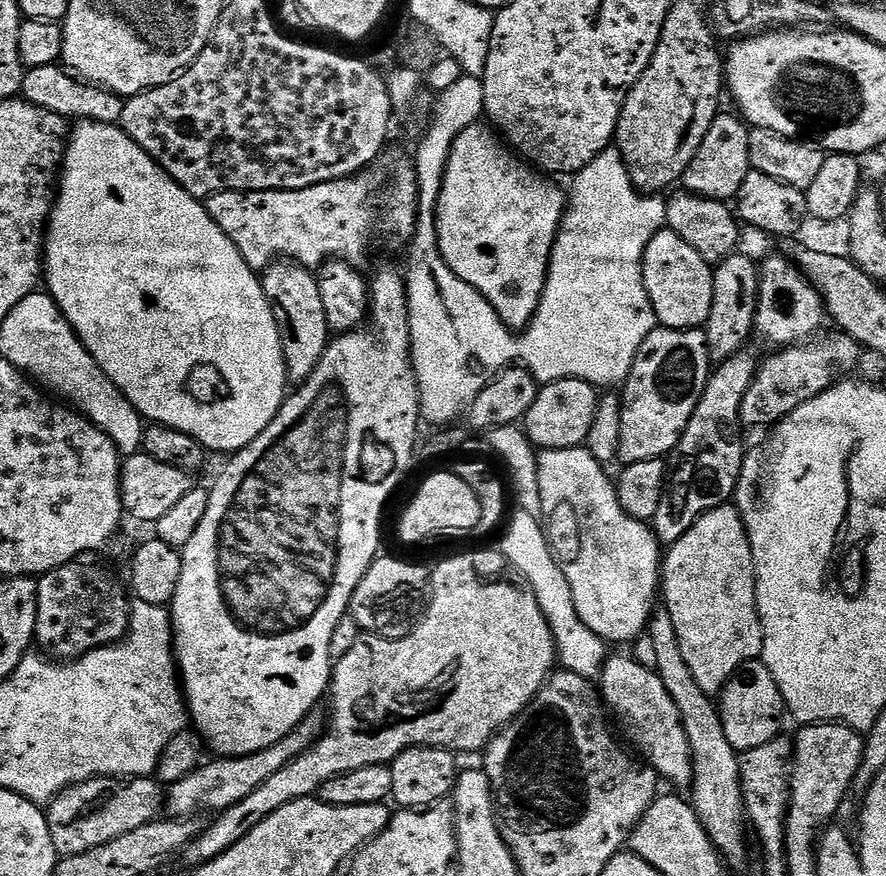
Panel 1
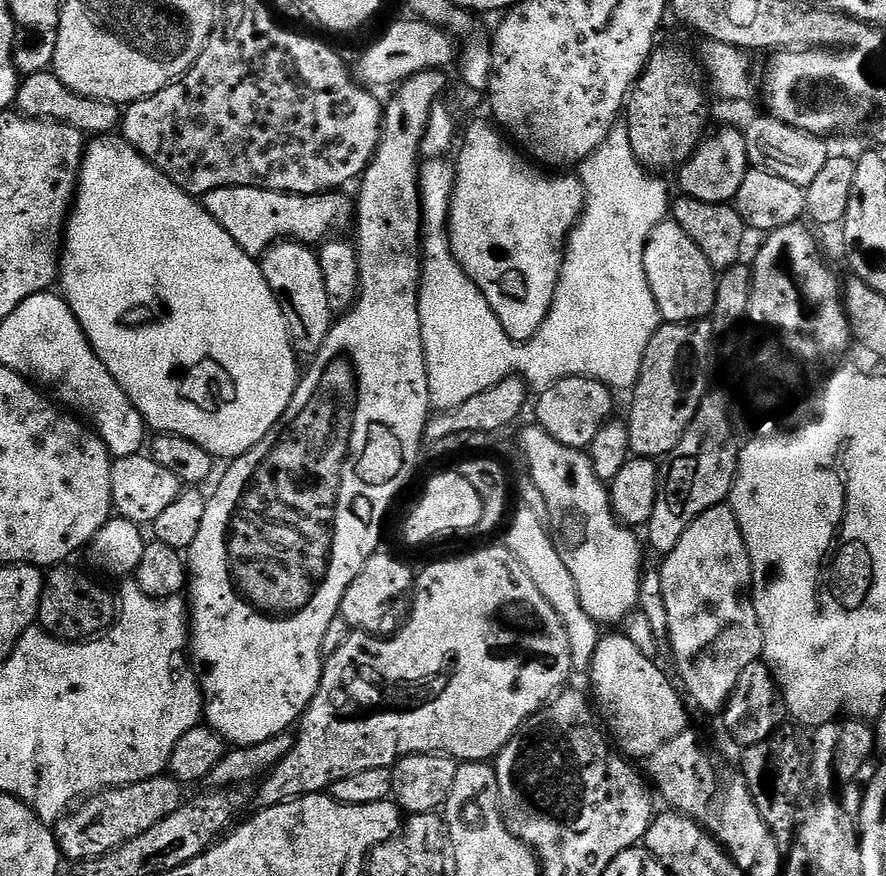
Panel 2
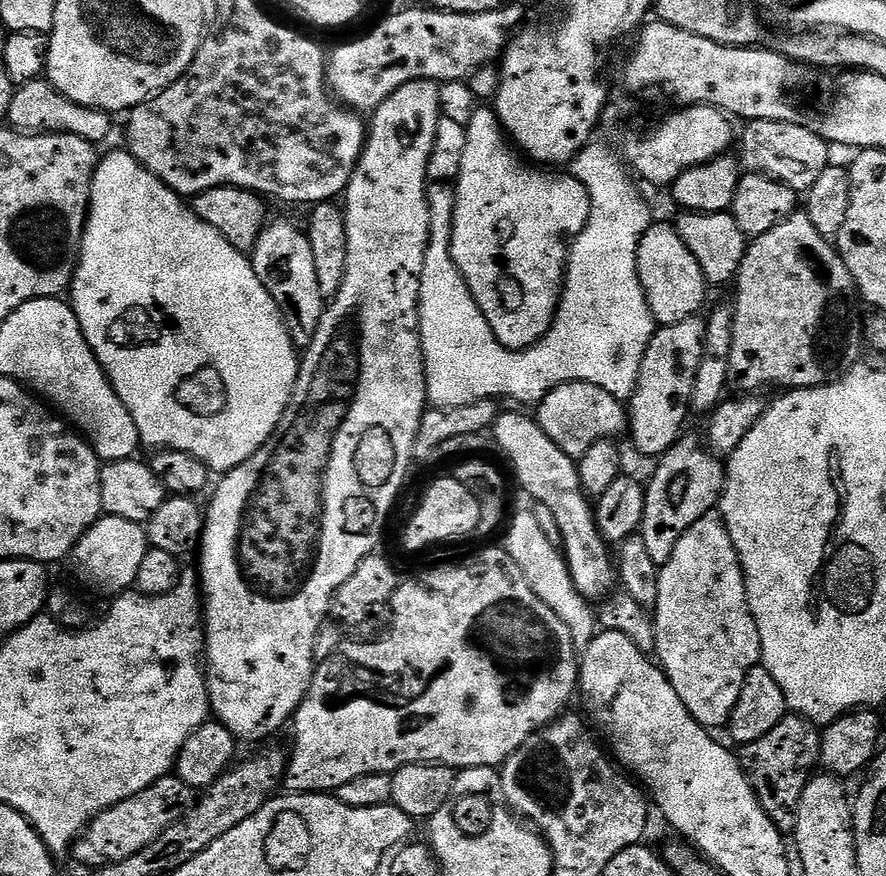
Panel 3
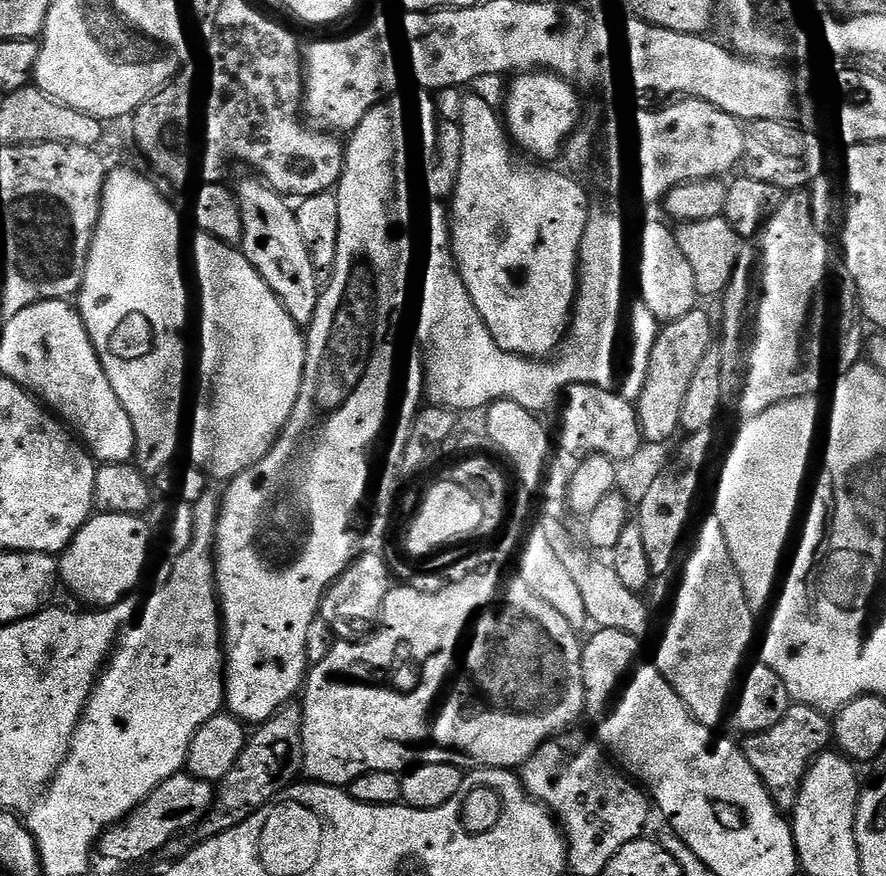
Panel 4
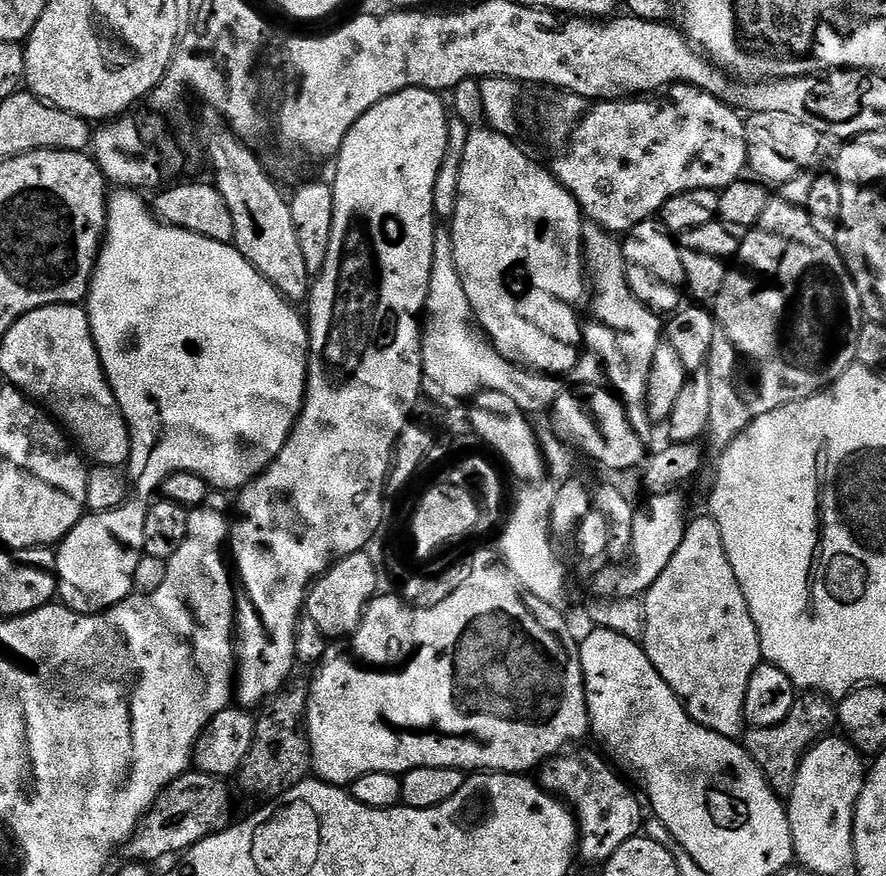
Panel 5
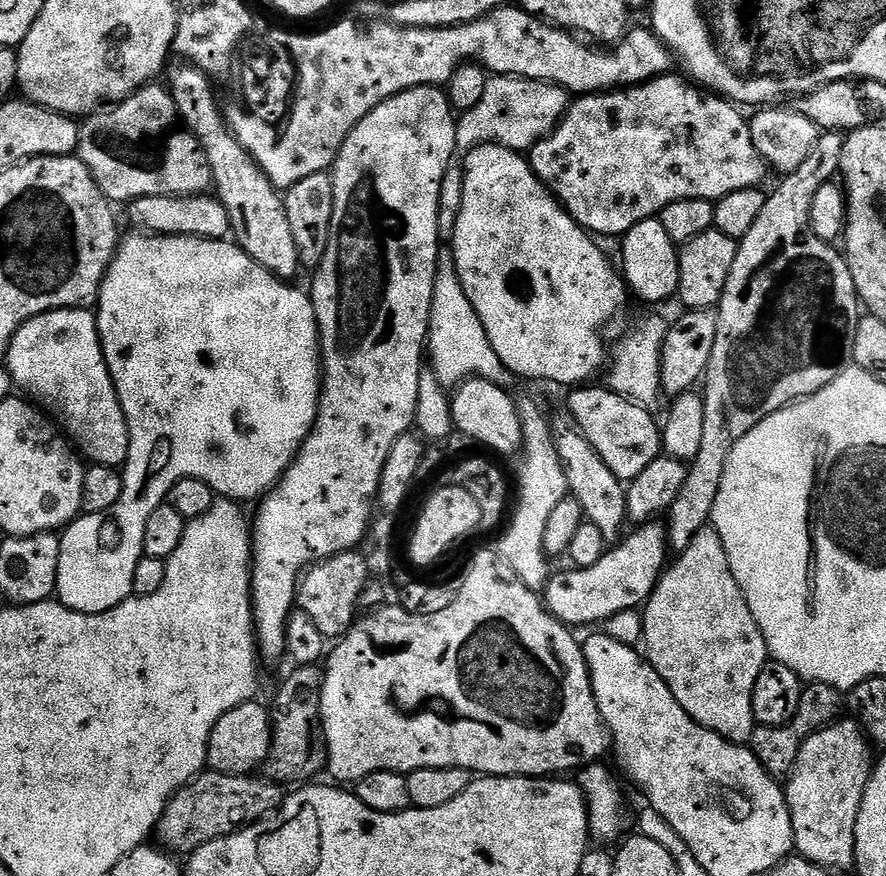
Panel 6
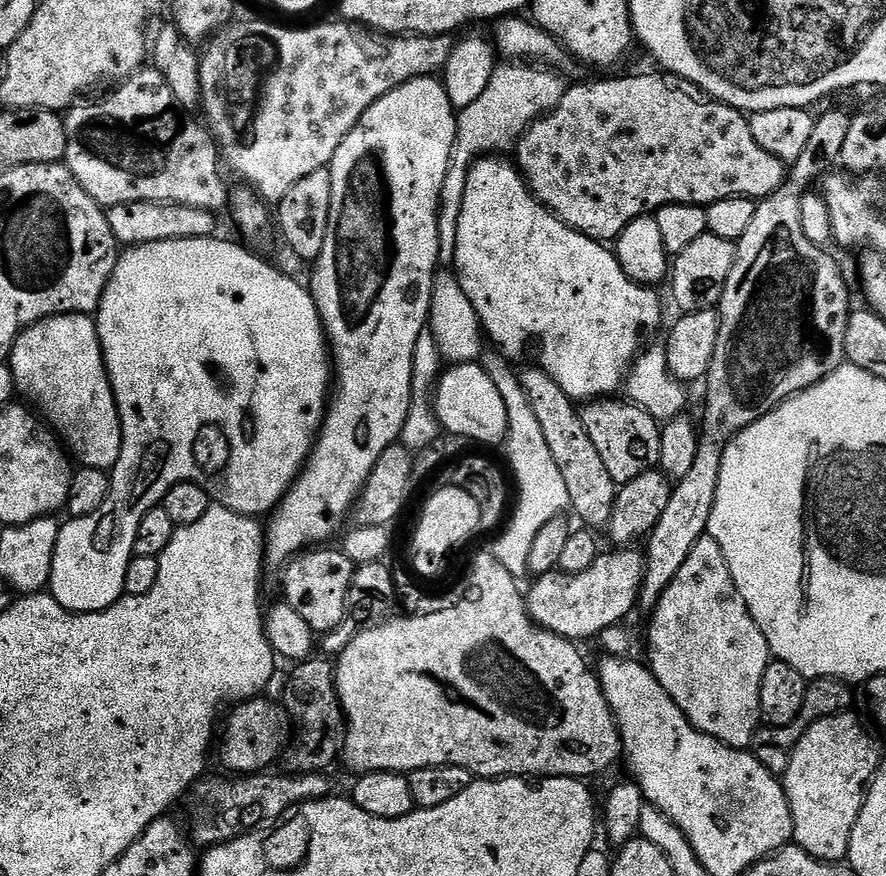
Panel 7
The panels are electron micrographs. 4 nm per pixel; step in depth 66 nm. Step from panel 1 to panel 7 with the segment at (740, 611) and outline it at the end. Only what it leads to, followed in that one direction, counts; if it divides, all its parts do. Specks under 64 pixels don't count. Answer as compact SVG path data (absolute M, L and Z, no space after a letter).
M706 534L694 542L690 558L682 562L682 570L678 570L670 586L666 586L662 598L650 613L650 619L646 663L662 690L670 694L693 728L710 734L715 740L729 744L732 748L751 749L761 719L760 683L762 674L766 674L770 653L762 630L758 630L754 618L750 618L746 602L742 602L742 594L738 594L738 586L734 586L734 578L730 574L730 566L726 566L722 546L718 546L712 536Z

